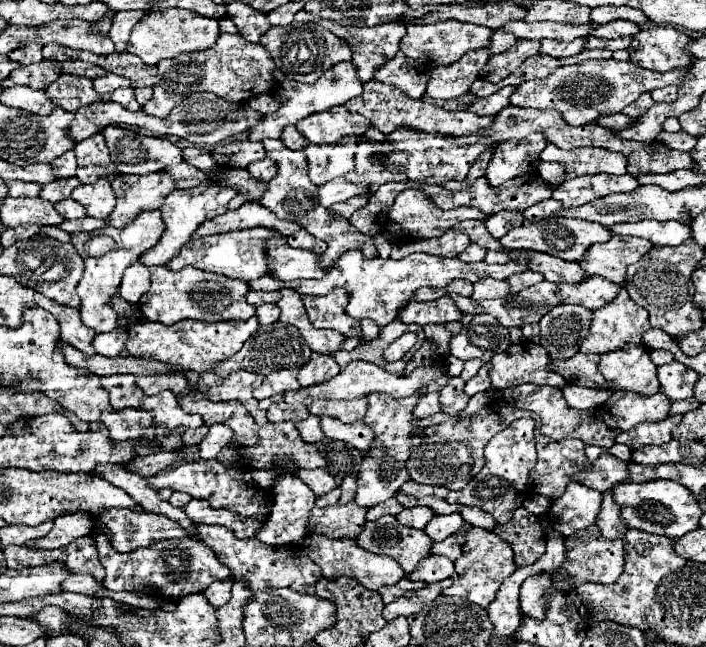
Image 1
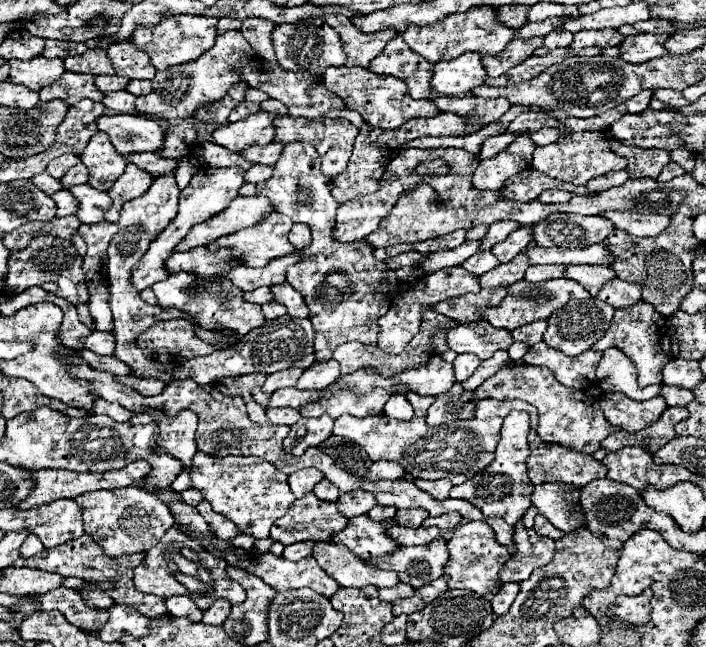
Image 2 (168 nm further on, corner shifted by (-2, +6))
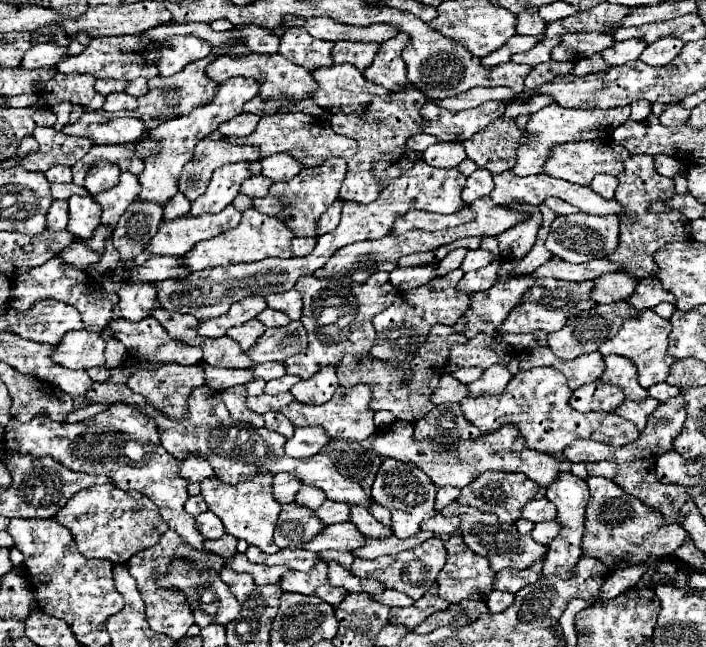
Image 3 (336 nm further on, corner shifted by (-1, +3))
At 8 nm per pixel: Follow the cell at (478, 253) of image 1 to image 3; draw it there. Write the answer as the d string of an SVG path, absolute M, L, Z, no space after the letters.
M495 260L491 262L489 266L485 268L479 268L475 272L467 272L461 282L459 282L459 290L461 292L467 292L467 294L475 294L479 290L487 290L491 288L495 282L497 282L497 274L499 274L499 268L501 268L501 262Z

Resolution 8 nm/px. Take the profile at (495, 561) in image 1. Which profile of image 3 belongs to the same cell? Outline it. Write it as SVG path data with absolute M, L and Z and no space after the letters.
M453 534L447 544L447 562L443 570L437 576L437 586L439 586L439 596L447 602L461 602L465 598L471 600L487 600L487 596L493 592L493 576L495 572L489 566L489 560L485 556L479 556L467 548L463 542L461 534Z

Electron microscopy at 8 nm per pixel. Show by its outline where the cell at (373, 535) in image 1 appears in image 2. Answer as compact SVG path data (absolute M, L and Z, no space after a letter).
M368 515L352 517L352 521L348 521L348 525L342 531L334 533L330 541L346 545L360 559L380 557L384 553L392 553L394 549L398 549L394 541L388 541L388 537L384 537L384 529L388 525L394 525L394 521L376 523Z

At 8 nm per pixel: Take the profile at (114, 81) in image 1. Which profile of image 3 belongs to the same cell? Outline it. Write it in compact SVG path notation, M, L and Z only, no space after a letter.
M97 80L95 82L95 90L103 96L113 94L113 92L125 92L125 88L127 88L127 82L123 80Z

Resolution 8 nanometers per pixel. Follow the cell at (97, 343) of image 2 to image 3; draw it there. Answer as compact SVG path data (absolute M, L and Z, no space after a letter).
M77 330L77 332L67 332L63 336L63 340L55 346L53 360L65 368L105 366L103 350L105 342L101 334Z

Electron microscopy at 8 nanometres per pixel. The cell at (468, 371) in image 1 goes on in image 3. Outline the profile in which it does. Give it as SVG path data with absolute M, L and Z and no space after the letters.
M457 368L453 372L453 376L461 382L461 384L469 384L473 380L477 380L481 376L481 368Z

